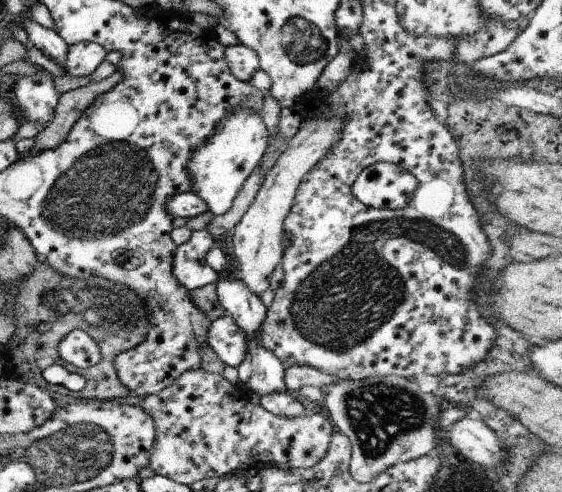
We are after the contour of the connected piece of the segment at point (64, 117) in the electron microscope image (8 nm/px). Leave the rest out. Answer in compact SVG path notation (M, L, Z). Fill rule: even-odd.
M116 71L110 77L100 82L89 83L60 95L55 114L51 122L35 137L36 145L29 152L19 157L29 156L42 150L55 148L66 139L70 128L82 115L82 112L94 101L98 95L105 94L121 80L121 74Z

